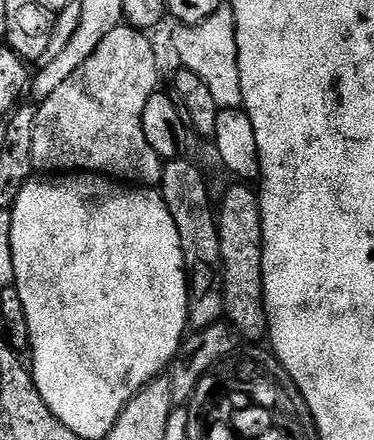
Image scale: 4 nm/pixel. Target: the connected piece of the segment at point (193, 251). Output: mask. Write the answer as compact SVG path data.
M188 157L167 160L158 190L166 201L166 209L170 209L170 217L174 217L174 225L182 241L184 270L188 281L188 325L191 330L200 331L223 318L224 291L220 230L216 228L218 215L214 210L214 195L212 199L203 173L190 160Z

